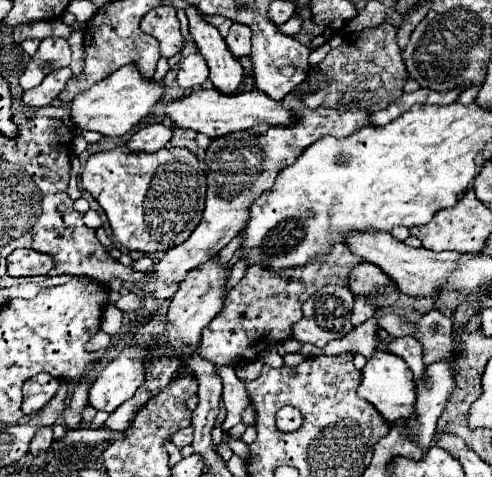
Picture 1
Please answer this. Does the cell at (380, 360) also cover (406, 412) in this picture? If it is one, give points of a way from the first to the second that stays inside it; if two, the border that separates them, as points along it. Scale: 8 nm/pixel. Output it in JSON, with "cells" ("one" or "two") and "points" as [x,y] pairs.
{"cells":"one","points":[[397,409]]}

